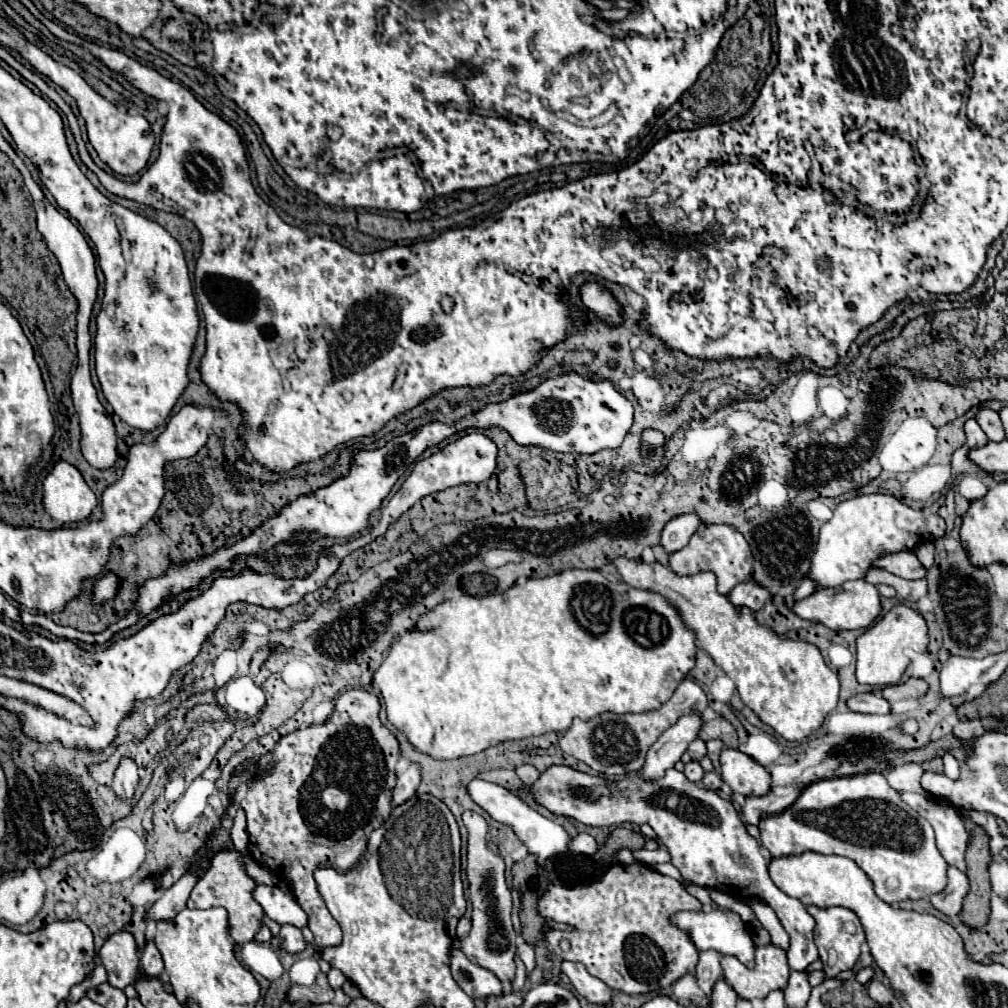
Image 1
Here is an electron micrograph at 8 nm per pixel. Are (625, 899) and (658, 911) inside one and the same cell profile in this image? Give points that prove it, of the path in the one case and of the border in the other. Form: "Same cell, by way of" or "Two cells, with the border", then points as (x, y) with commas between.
Same cell, by way of (642, 895)

